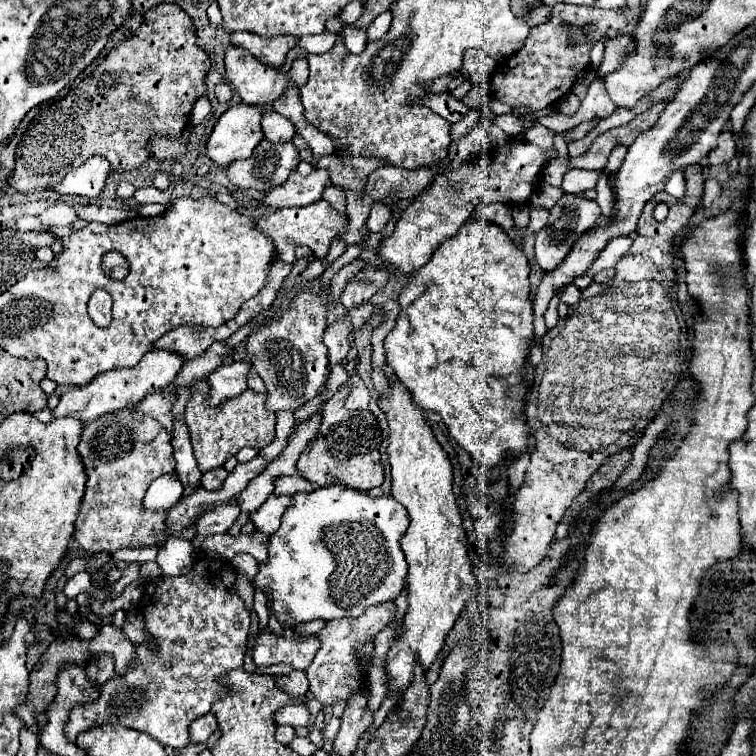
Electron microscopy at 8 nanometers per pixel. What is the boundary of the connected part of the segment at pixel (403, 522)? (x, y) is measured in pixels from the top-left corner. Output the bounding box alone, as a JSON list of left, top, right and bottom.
[253,484,407,626]

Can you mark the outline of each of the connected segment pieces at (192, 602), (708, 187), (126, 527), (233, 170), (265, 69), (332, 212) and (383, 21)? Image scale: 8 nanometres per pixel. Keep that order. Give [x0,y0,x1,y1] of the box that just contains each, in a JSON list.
[[65,558,251,748],[703,178,721,208],[75,406,175,554],[225,138,299,192],[225,46,307,106],[257,198,349,264],[367,10,391,42]]

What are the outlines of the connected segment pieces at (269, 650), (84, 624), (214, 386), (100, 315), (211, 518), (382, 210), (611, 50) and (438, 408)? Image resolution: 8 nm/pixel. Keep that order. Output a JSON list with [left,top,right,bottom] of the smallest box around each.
[[253,628,319,670],[75,618,95,638],[207,362,253,404],[89,290,111,328],[195,498,240,538],[369,204,391,232],[597,34,635,76],[385,218,533,470]]

